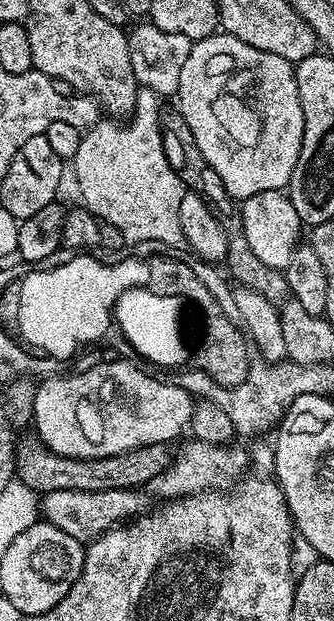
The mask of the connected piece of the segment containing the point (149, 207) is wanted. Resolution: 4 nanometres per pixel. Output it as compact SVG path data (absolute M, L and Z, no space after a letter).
M138 88L132 116L124 123L102 119L84 130L79 151L75 151L71 165L74 175L77 176L77 189L81 192L80 204L90 209L100 220L115 223L115 227L119 227L119 231L125 236L126 242L158 241L179 249L185 245L183 227L179 227L179 203L183 203L187 185L181 182L180 175L173 170L173 165L165 154L166 138L163 136L160 118L162 112L162 98L150 89Z

